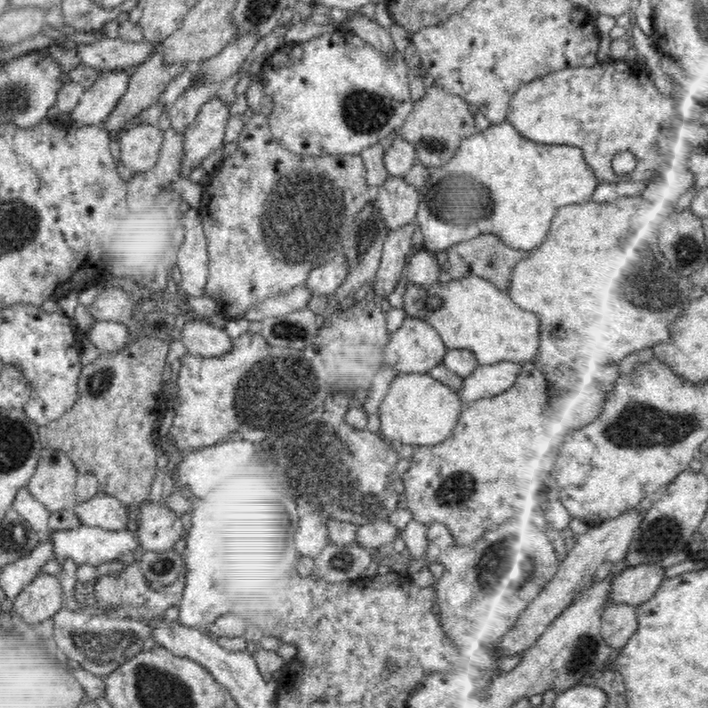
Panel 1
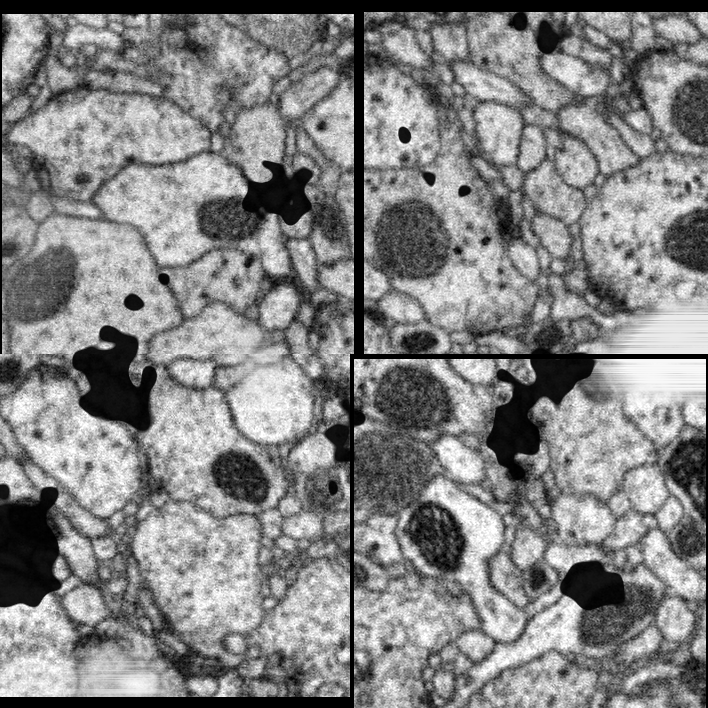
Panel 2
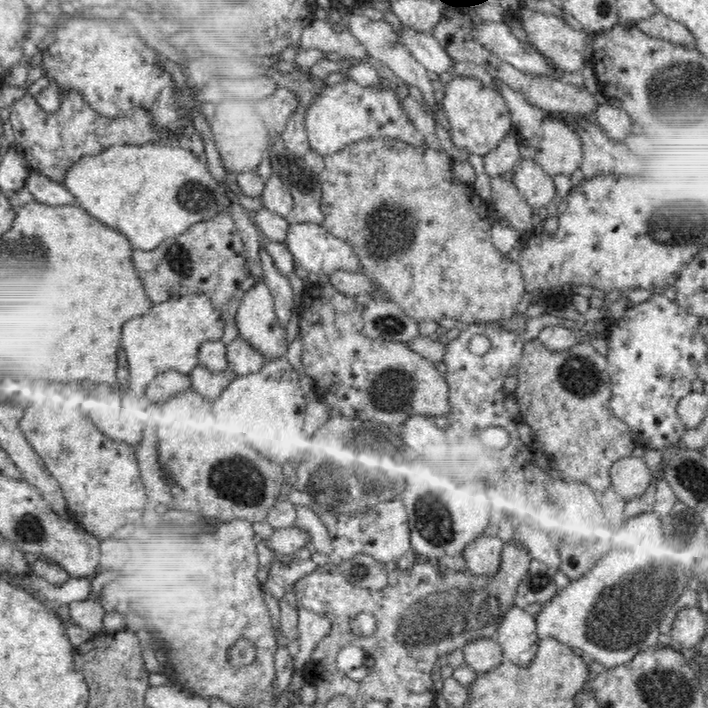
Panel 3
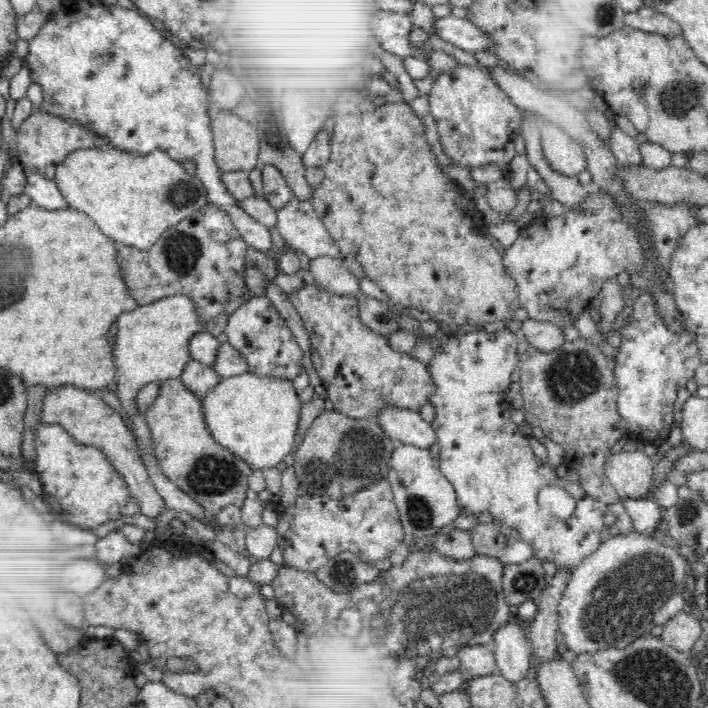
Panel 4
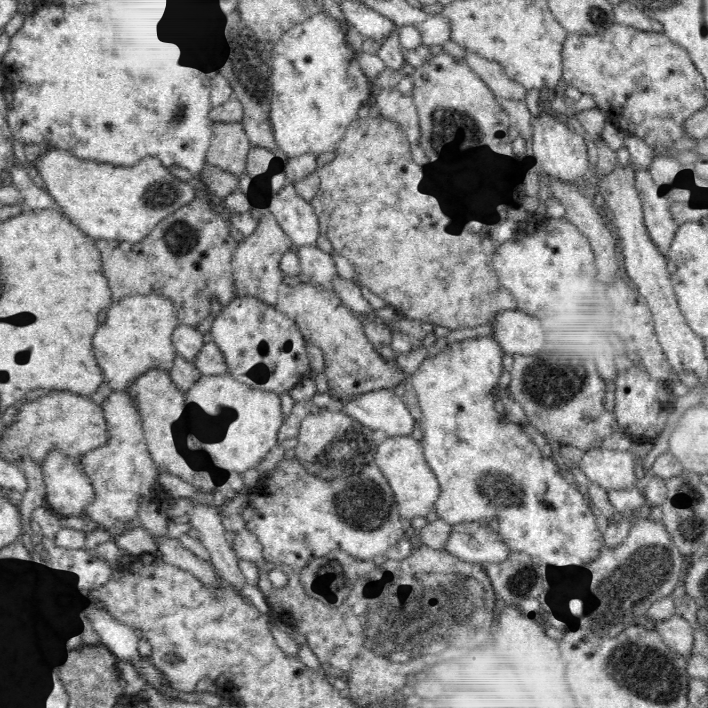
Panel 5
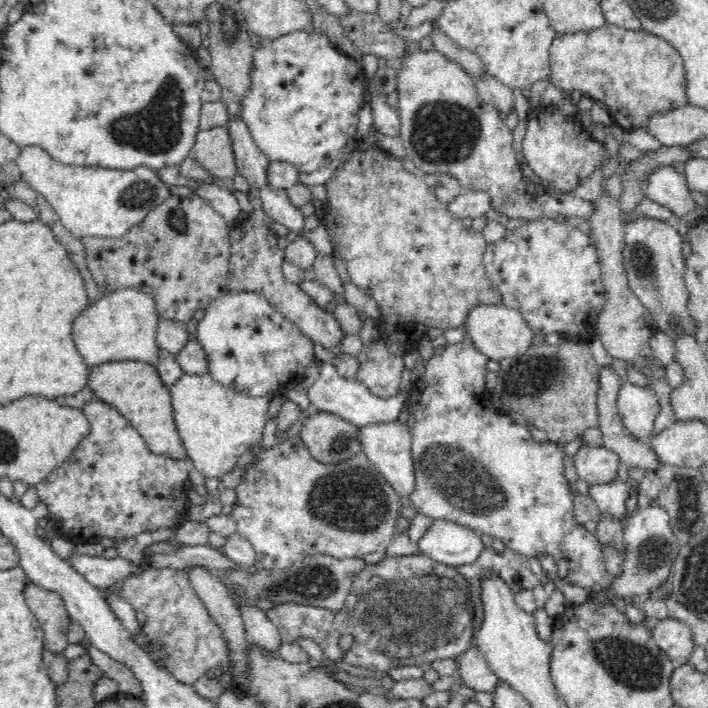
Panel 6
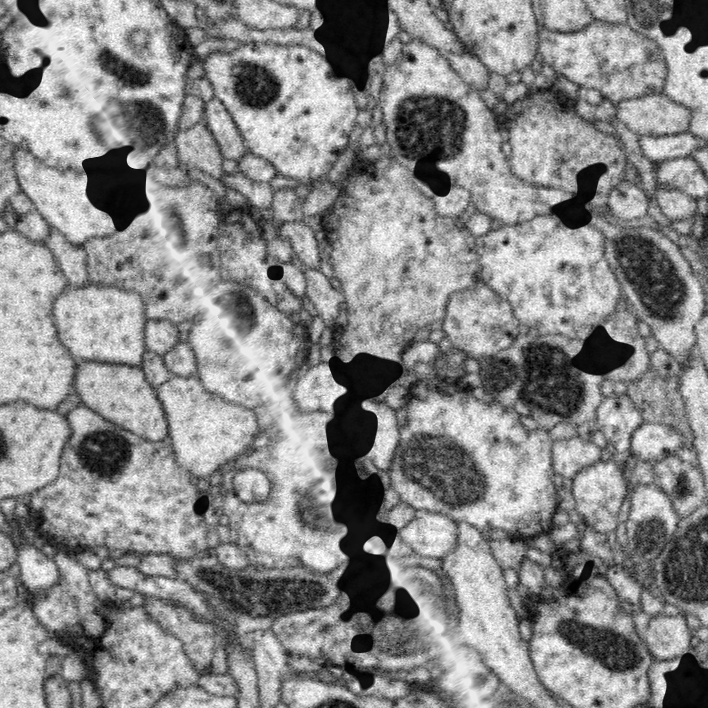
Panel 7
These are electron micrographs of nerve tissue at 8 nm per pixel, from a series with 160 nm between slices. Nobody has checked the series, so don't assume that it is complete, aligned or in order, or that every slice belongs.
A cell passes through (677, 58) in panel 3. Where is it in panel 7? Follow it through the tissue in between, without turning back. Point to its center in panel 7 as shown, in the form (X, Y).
(612, 59)

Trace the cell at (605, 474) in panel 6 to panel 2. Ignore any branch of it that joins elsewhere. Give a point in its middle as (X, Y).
(646, 487)

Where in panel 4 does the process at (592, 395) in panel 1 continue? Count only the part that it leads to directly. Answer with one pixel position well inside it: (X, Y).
(85, 416)

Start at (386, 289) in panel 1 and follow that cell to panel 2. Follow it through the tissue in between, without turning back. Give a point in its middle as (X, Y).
(306, 264)

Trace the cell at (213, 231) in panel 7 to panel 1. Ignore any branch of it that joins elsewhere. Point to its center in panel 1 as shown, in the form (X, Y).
(485, 257)

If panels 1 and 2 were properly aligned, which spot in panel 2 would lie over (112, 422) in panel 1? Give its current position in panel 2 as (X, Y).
(594, 432)

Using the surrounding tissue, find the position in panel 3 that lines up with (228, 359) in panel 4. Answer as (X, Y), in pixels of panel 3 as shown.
(222, 358)

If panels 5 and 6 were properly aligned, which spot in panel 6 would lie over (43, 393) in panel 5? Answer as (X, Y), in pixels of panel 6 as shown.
(43, 393)

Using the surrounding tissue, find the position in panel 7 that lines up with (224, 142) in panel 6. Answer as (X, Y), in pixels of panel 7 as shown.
(221, 137)

